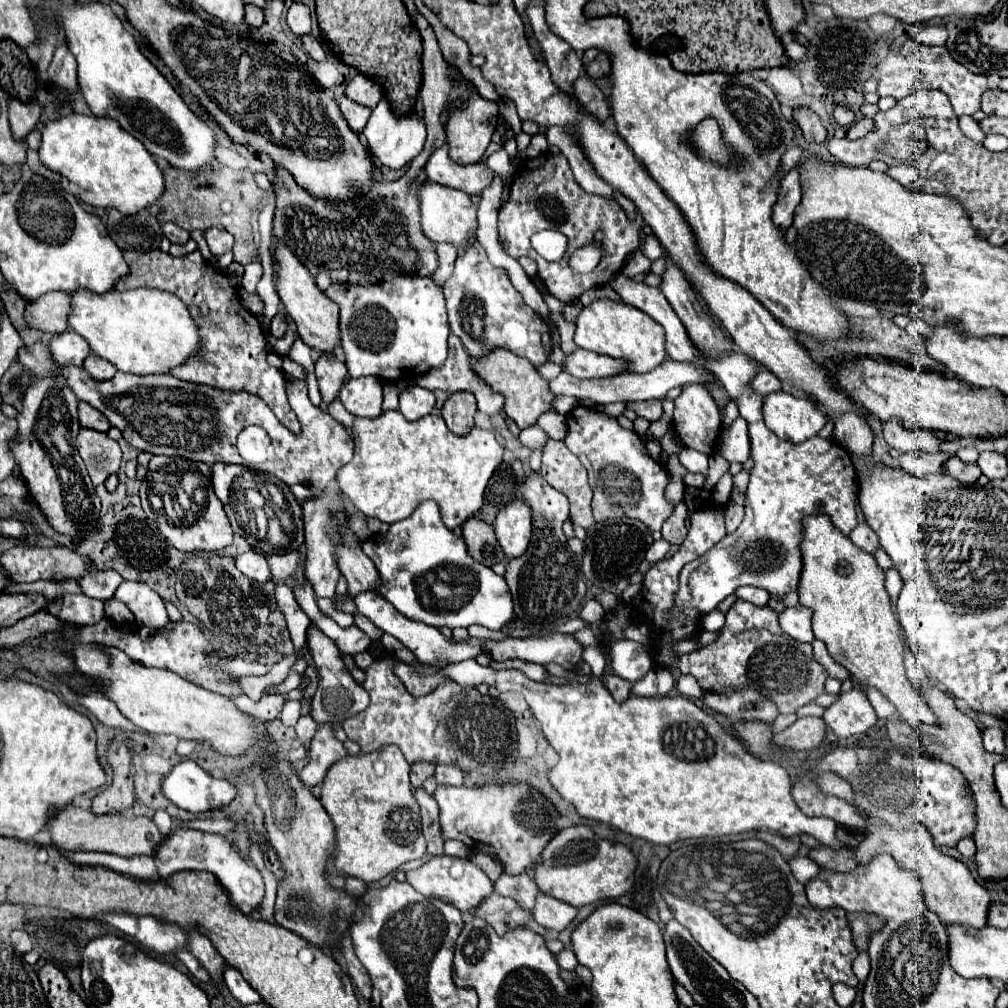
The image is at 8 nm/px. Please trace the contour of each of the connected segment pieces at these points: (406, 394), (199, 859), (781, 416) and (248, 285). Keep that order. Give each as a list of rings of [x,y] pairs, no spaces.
[[[414,384],[414,386],[406,388],[404,392],[400,392],[400,408],[398,410],[408,420],[420,420],[434,410],[434,404],[436,404],[436,396],[430,390]]]
[[[180,830],[180,834],[170,834],[162,842],[154,860],[156,860],[158,874],[162,878],[170,876],[174,872],[182,872],[182,870],[212,872],[220,880],[220,884],[230,890],[232,904],[238,906],[244,914],[254,912],[262,904],[264,882],[262,882],[260,872],[252,864],[248,864],[240,856],[240,852],[222,834],[206,834],[206,832],[198,832],[198,830]]]
[[[776,392],[764,400],[764,422],[780,440],[800,444],[816,436],[828,418],[818,412],[808,398],[794,398],[788,392]]]
[[[260,262],[246,264],[246,272],[244,272],[244,278],[242,278],[244,290],[248,290],[250,294],[254,294],[256,292],[256,284],[258,284],[260,278],[262,278],[262,266],[260,266]]]

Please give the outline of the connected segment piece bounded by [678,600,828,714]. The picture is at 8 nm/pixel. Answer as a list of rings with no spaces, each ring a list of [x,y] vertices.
[[[736,600],[728,610],[726,624],[716,642],[704,650],[682,654],[678,658],[682,674],[692,674],[704,692],[724,694],[726,690],[758,690],[778,706],[780,714],[796,712],[796,708],[814,700],[824,692],[826,670],[814,660],[812,646],[788,638],[774,616],[774,610]]]

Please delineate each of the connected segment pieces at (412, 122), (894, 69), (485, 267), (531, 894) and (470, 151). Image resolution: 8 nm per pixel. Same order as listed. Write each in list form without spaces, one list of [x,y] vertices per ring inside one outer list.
[[[382,98],[380,104],[372,110],[368,126],[364,128],[364,136],[368,140],[370,154],[376,160],[380,160],[382,166],[386,166],[390,170],[398,170],[398,168],[404,168],[406,164],[410,164],[422,152],[424,140],[426,140],[426,126],[416,110],[412,110],[406,116],[396,116],[394,110],[390,110],[388,100]]]
[[[908,40],[900,50],[890,50],[888,56],[876,66],[876,78],[878,78],[878,90],[884,90],[884,96],[892,96],[897,101],[905,98],[908,94],[914,94],[918,90],[940,90],[948,96],[953,110],[957,117],[963,115],[972,116],[976,110],[980,110],[980,98],[986,92],[986,76],[980,74],[972,74],[968,70],[964,70],[964,66],[960,66],[958,62],[952,60],[952,56],[948,54],[946,46],[924,46],[916,40]]]
[[[480,244],[470,246],[456,258],[454,272],[444,282],[444,298],[448,310],[450,332],[456,334],[468,354],[486,356],[494,348],[506,348],[518,356],[528,358],[534,366],[542,366],[550,352],[550,326],[522,300],[520,292],[510,284],[504,268],[490,264]]]
[[[502,874],[494,882],[494,890],[500,896],[514,898],[518,902],[518,906],[524,908],[524,910],[532,910],[534,908],[534,900],[540,894],[540,888],[536,886],[536,882],[528,874],[520,874],[520,876]]]
[[[472,92],[468,98],[466,108],[456,108],[448,104],[448,122],[446,122],[446,140],[448,140],[448,150],[450,158],[460,164],[476,164],[484,156],[492,134],[496,130],[498,122],[498,106],[486,98],[482,98],[478,92]]]

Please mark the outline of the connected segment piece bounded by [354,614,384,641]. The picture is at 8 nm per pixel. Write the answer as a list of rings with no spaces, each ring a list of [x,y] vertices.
[[[355,614],[354,615],[354,624],[365,632],[371,641],[378,641],[383,635],[383,631],[378,629],[373,623],[371,623],[366,617]]]

